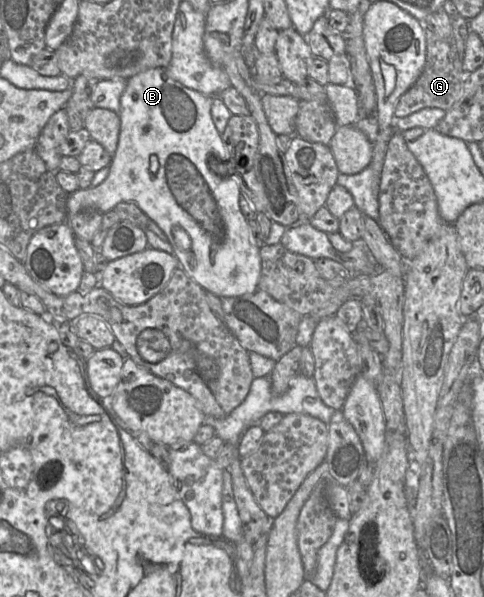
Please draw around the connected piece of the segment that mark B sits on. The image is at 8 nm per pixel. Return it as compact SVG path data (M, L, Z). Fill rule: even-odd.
M150 68L127 79L120 98L119 140L108 166L109 173L97 187L78 189L68 195L67 219L84 210L104 214L120 202L133 202L165 233L179 267L189 278L219 298L237 297L258 289L260 248L254 244L248 222L240 210L239 184L235 178L227 176L229 153L213 123L211 103L212 97L171 79L164 68ZM177 226L188 233L190 249L182 249L176 243L172 229Z

